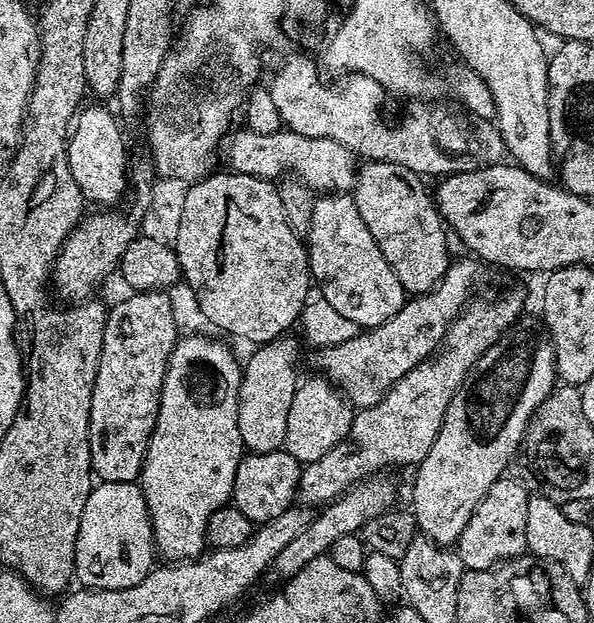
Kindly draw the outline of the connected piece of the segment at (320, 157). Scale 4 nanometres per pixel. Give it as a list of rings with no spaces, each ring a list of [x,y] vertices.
[[[249,130],[236,132],[229,137],[230,145],[229,140],[225,145],[226,156],[230,159],[229,167],[233,171],[259,176],[262,180],[271,182],[277,181],[283,174],[293,173],[315,194],[346,194],[351,191],[352,181],[356,175],[356,155],[348,146],[332,138],[305,137],[289,130],[268,134]]]

